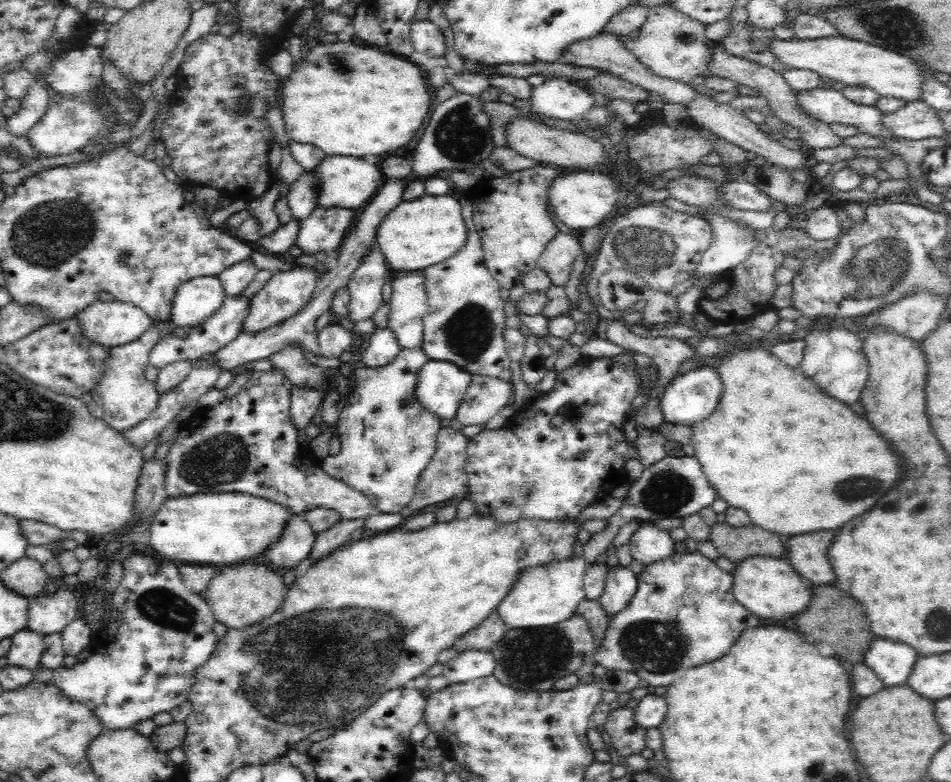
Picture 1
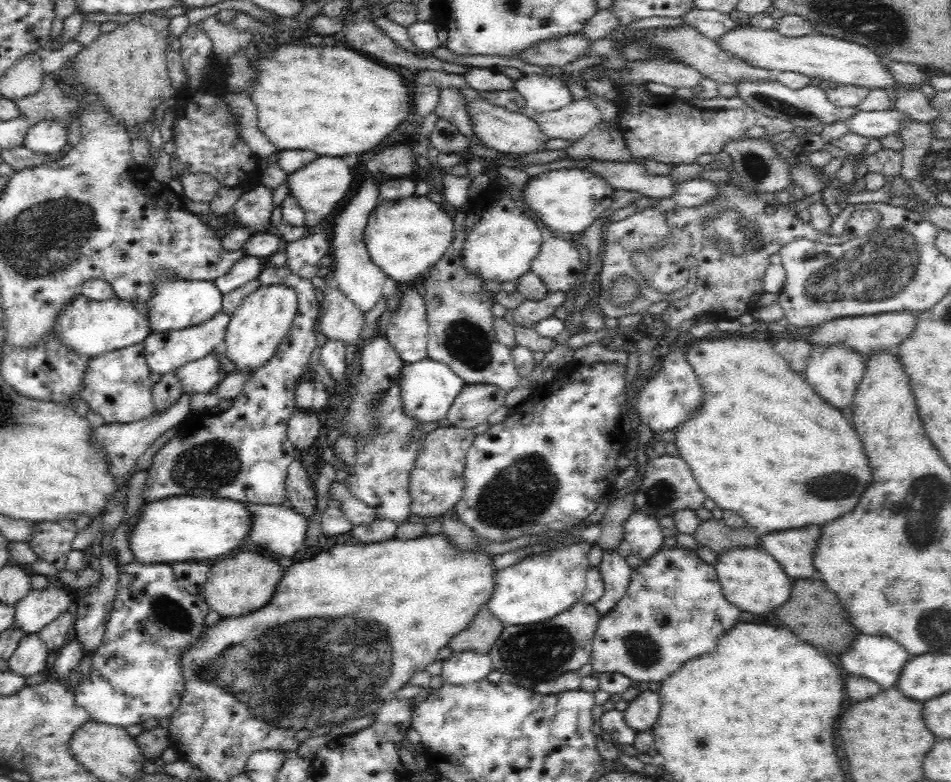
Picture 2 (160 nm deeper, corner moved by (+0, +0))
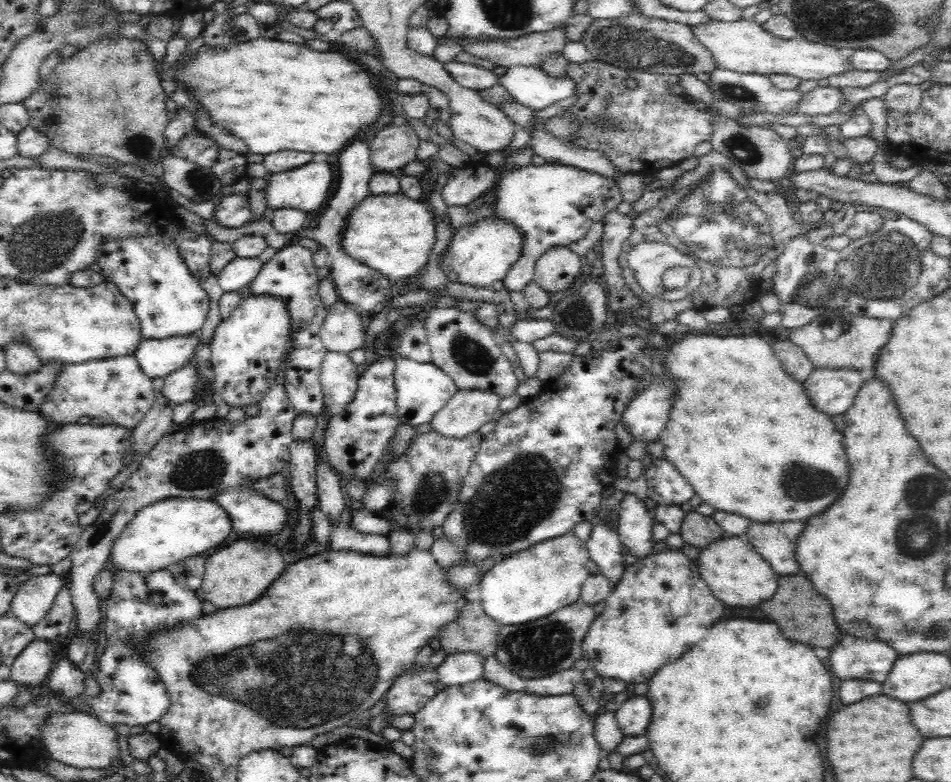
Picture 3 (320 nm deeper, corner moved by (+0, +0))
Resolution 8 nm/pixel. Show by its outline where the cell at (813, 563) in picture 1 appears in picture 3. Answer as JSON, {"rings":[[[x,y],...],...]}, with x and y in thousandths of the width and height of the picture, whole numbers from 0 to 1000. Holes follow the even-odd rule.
{"rings":[[[789,665],[782,688],[817,735],[835,735],[840,734],[835,703],[843,675],[843,668],[816,670]]]}

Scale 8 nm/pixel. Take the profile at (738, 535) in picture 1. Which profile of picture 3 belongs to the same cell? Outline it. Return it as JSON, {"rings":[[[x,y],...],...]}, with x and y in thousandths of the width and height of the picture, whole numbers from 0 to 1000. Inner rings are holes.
{"rings":[[[730,651],[719,655],[713,683],[719,693],[735,701],[763,685],[748,659],[738,659]]]}

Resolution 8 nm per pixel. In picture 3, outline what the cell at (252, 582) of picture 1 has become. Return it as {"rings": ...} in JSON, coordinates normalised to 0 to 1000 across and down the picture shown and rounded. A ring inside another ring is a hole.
{"rings":[[[273,687],[267,691],[269,693],[263,693],[263,689],[244,693],[217,714],[217,734],[210,752],[215,767],[229,777],[263,772],[265,767],[271,767],[280,752],[301,729],[304,723],[299,719],[288,696]]]}

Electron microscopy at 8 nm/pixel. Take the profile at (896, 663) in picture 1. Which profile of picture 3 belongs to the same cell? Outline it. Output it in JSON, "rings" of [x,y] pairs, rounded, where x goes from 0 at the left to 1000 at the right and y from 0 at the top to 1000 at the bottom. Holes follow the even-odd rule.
{"rings":[[[886,812],[875,826],[873,857],[883,870],[902,870],[915,864],[919,872],[930,872],[944,836],[930,821]]]}

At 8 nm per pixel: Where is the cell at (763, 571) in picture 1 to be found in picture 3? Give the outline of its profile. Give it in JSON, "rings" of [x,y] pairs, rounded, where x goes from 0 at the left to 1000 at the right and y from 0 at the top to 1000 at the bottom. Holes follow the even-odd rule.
{"rings":[[[762,685],[747,693],[736,701],[730,720],[749,761],[766,775],[794,775],[816,757],[818,735],[781,685]]]}

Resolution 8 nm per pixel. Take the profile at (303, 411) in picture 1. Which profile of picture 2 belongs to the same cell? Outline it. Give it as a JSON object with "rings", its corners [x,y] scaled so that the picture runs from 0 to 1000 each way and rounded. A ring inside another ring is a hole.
{"rings":[[[311,523],[302,542],[302,559],[318,586],[326,578],[326,573],[332,565],[336,552],[334,528],[320,528]]]}

